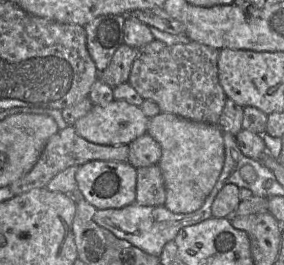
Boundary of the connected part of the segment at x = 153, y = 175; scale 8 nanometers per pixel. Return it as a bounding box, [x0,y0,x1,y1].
[136,165,166,206]

